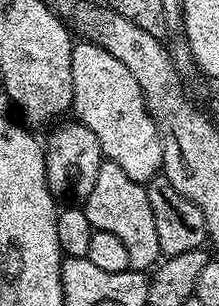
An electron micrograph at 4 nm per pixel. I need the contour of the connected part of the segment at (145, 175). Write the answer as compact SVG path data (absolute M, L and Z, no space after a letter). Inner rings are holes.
M80 41L73 46L70 57L70 69L72 70L72 80L74 81L74 97L72 98L71 110L76 111L75 118L94 133L100 142L100 154L107 162L119 165L124 172L134 181L147 184L151 179L157 178L161 174L164 162L162 161L162 141L158 137L158 129L154 121L148 116L148 110L144 104L144 94L134 81L134 73L118 61L106 49L102 49L97 43Z

